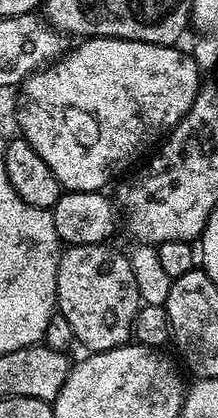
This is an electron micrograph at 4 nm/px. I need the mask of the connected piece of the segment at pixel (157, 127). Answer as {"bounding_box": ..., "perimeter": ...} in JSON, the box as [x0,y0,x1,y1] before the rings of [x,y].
{"bounding_box":[18,37,202,193],"perimeter":[[[89,37],[81,40],[77,45],[80,45],[77,49],[69,48],[63,57],[59,57],[52,64],[47,65],[45,69],[38,70],[37,73],[24,80],[22,96],[19,98],[18,120],[23,136],[30,143],[30,147],[34,147],[34,151],[38,151],[38,155],[42,155],[42,159],[49,164],[50,171],[54,171],[61,187],[68,191],[94,193],[103,190],[104,184],[115,173],[122,172],[135,157],[142,156],[141,158],[143,158],[157,142],[167,138],[172,128],[184,118],[186,111],[190,111],[194,99],[200,94],[202,70],[196,64],[196,58],[191,52],[183,53],[176,45],[155,45],[149,41],[131,41],[130,39],[114,39],[113,37]]]}

